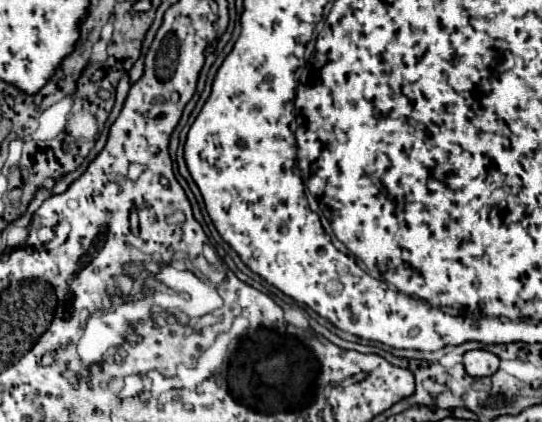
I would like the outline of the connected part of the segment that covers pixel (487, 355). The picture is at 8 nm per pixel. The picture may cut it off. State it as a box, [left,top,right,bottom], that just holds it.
[464,350,500,378]

